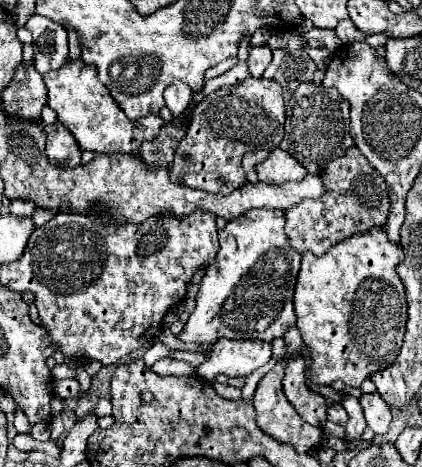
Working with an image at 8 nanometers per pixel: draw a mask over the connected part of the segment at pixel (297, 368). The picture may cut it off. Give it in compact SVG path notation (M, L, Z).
M292 354L286 358L284 370L284 394L296 412L312 426L326 424L326 400L306 386L306 362L302 354Z

